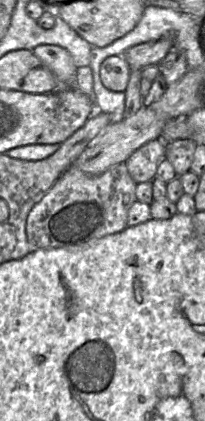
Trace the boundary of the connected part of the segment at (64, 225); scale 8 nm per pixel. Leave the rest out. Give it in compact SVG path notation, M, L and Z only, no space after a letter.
M125 162L99 175L89 175L75 165L70 166L27 216L26 236L31 252L78 245L124 230L128 227L128 211L137 201L136 186Z

